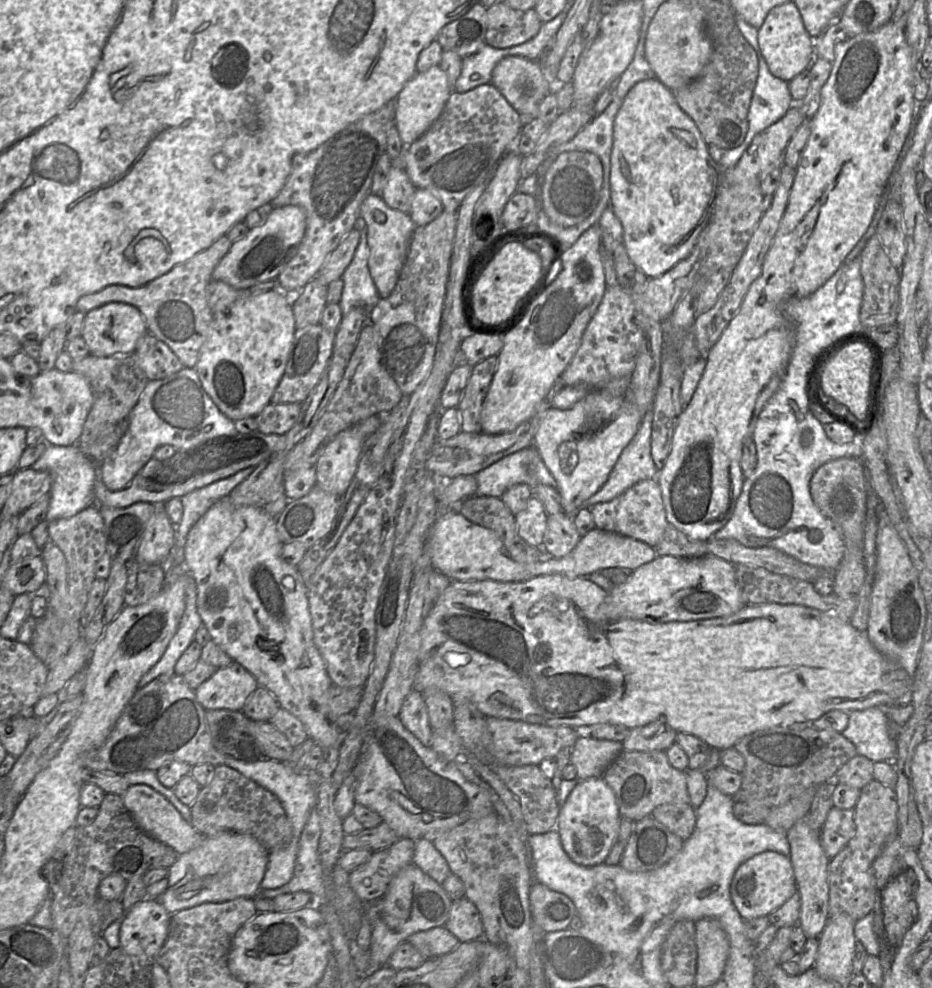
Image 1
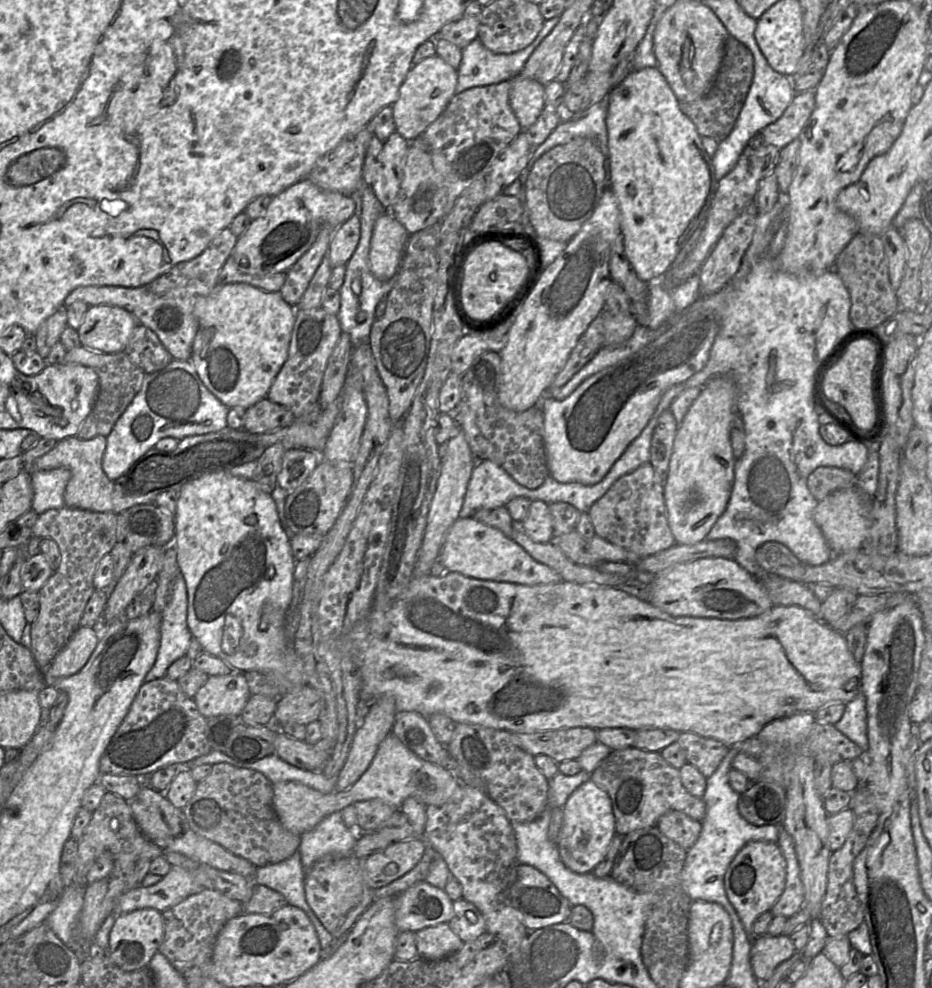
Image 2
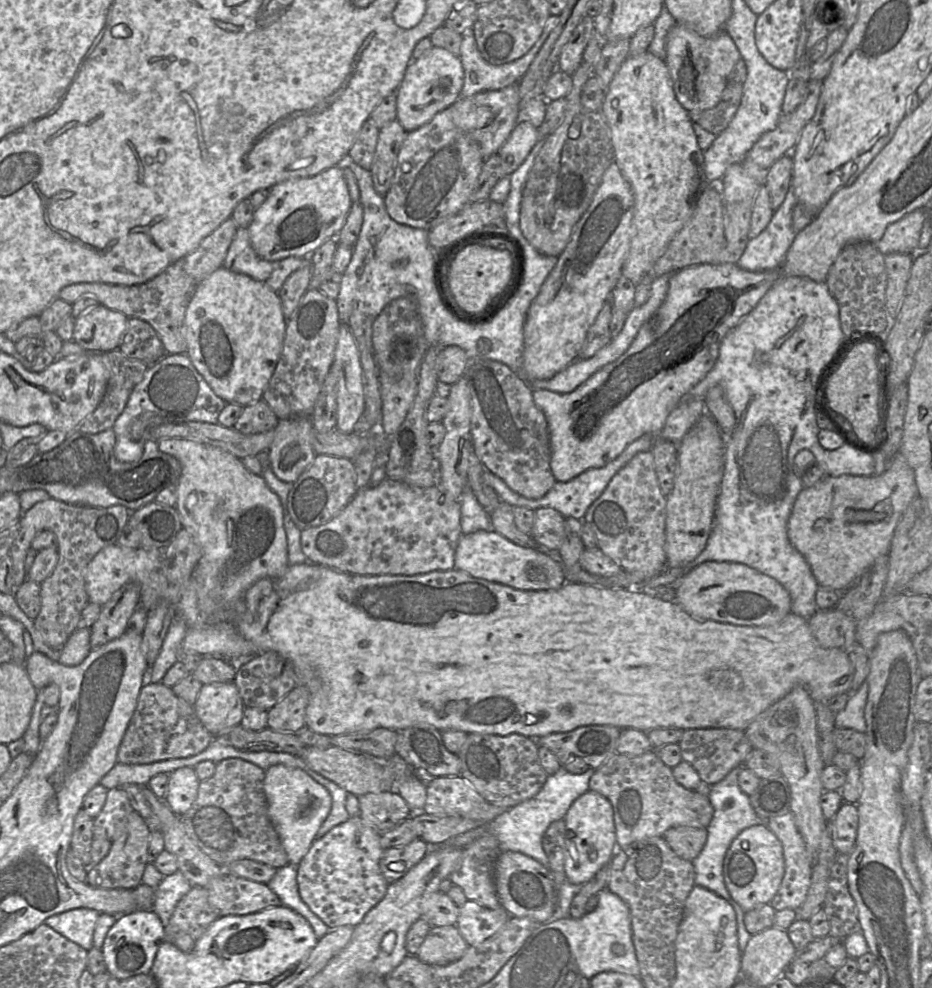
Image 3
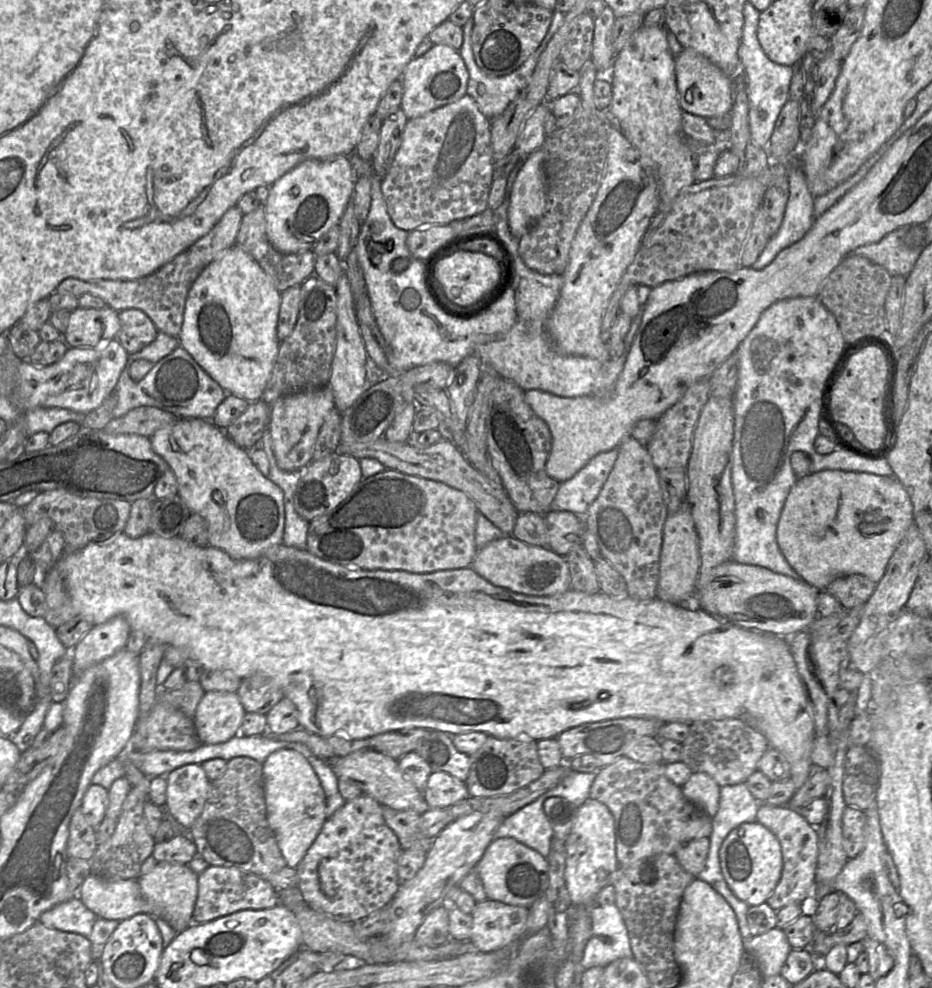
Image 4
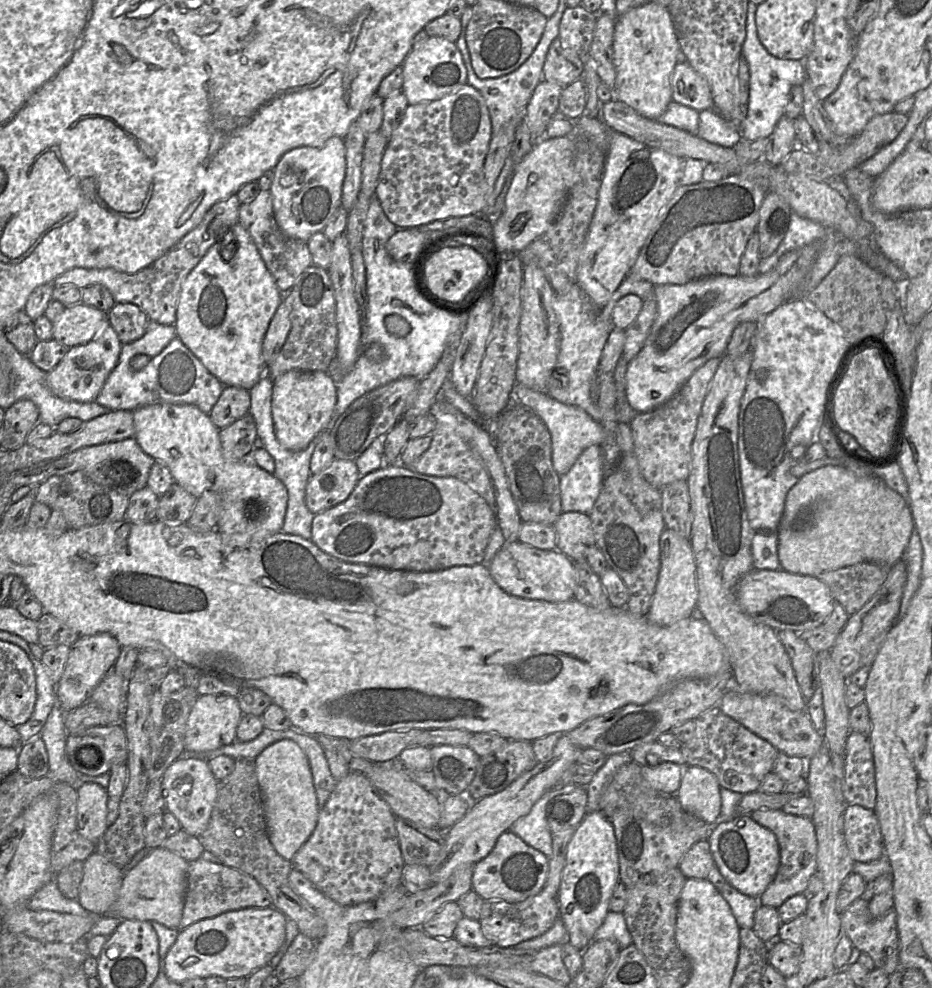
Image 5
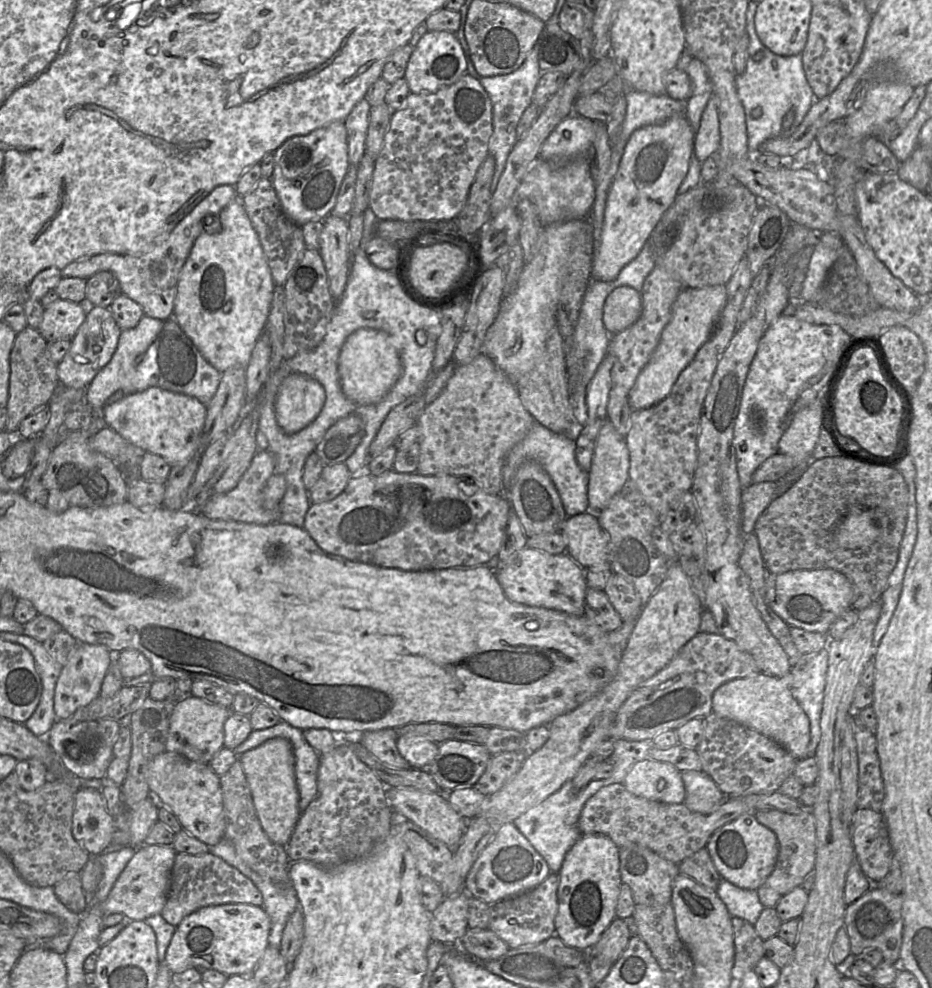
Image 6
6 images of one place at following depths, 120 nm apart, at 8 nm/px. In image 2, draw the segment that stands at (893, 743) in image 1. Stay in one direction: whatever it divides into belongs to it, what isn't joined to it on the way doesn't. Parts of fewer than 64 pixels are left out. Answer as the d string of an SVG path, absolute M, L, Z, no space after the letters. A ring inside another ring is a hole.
M863 694L857 695L845 705L843 717L835 727L856 743L862 750L863 755L868 749L867 710L866 699Z

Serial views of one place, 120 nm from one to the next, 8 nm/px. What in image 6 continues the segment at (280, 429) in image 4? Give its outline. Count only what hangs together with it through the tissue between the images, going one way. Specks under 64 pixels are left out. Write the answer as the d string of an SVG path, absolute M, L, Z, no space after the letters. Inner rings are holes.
M290 373L281 382L275 400L278 425L287 434L294 434L309 425L321 412L326 400L324 387L315 379L300 373Z

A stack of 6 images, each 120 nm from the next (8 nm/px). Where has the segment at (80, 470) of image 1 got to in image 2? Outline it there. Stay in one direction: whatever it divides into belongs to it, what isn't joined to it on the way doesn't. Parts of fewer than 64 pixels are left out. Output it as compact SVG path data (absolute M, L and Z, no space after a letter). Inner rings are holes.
M66 468L32 470L31 510L40 515L49 509L64 507L64 492L70 477L71 472Z

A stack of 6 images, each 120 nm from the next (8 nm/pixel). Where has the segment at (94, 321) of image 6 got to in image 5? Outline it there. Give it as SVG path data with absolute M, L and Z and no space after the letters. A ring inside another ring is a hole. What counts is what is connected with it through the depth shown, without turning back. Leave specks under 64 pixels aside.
M106 324L88 343L68 349L60 363L47 373L48 387L54 395L62 399L82 403L94 402L118 363L122 345L113 327Z

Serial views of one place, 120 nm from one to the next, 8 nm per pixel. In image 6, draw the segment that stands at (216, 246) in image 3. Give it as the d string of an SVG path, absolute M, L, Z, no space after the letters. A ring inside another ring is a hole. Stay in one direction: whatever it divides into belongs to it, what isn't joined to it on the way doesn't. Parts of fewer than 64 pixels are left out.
M219 185L182 218L162 242L156 244L150 251L139 256L101 253L83 257L63 268L61 270L62 277L78 277L87 280L97 272L110 271L118 279L121 293L137 302L145 315L165 321L173 317L179 274L195 240L203 232L202 220L209 214L220 214L238 197L243 196L238 195L235 185Z

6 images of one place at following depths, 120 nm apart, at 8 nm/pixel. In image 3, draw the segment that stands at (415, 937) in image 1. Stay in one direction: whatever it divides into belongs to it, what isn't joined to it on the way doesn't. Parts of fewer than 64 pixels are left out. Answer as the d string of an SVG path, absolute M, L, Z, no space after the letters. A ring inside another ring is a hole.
M455 925L431 927L416 956L433 966L444 966L460 959L468 948Z

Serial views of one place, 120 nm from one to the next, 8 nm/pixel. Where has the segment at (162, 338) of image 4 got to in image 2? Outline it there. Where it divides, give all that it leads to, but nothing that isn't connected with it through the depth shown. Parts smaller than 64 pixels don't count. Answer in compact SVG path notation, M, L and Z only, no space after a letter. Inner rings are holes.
M173 359L165 368L145 375L141 389L107 436L104 473L110 480L118 479L163 438L180 441L225 429L229 409L205 387L190 361Z

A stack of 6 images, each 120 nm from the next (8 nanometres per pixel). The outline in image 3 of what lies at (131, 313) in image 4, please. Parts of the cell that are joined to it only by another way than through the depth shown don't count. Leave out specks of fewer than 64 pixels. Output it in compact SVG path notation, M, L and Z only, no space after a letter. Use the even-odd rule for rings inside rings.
M129 318L119 349L126 356L147 365L152 365L167 355L155 329L138 318Z

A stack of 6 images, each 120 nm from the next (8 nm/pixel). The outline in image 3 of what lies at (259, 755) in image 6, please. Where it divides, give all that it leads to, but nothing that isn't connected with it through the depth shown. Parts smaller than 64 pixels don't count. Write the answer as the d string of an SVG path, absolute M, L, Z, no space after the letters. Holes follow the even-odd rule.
M282 764L271 766L265 771L264 792L269 818L287 853L288 864L298 865L331 810L331 795L304 770Z

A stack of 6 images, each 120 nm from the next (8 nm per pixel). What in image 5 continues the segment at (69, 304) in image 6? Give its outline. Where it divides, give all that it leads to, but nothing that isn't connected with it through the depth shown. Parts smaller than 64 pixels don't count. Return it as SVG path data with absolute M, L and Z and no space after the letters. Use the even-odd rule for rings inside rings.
M79 302L65 307L52 322L53 339L69 349L94 339L106 324L107 313Z

